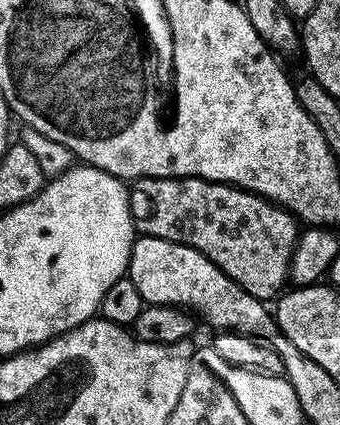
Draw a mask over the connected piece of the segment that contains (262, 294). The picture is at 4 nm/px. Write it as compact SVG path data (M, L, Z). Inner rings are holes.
M138 177L128 186L128 191L131 219L138 234L183 243L199 251L236 285L243 287L243 291L260 301L272 302L286 288L289 260L299 236L299 222L281 206L245 189L218 181L204 181L201 177Z

